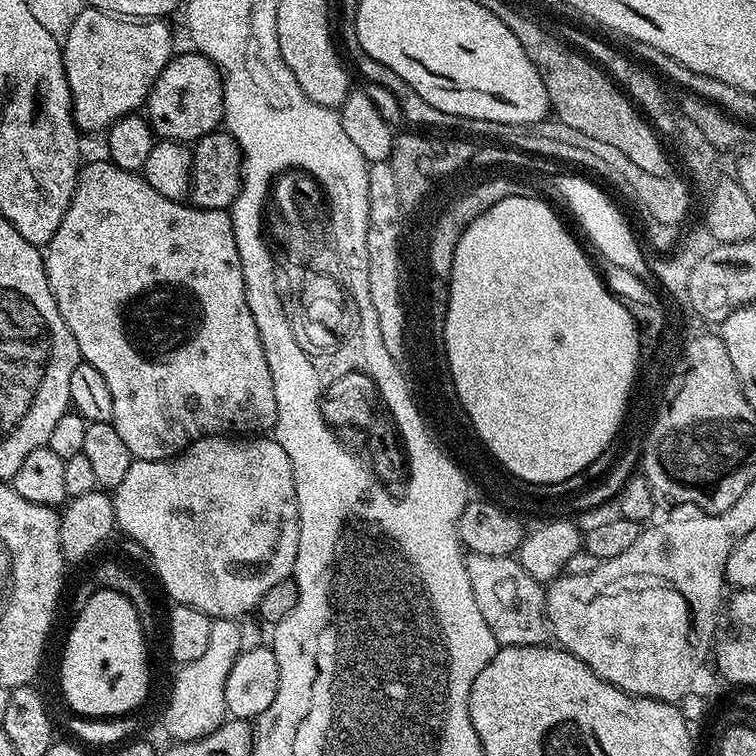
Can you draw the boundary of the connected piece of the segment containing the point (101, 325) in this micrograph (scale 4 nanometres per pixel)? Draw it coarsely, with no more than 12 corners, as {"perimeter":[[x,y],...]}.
{"perimeter":[[81,167],[43,257],[135,459],[268,434],[231,215]]}

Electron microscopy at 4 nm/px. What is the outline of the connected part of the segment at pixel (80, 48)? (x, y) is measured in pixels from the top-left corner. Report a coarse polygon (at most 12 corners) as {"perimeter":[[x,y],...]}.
{"perimeter":[[83,7],[63,39],[81,133],[147,101],[172,28]]}

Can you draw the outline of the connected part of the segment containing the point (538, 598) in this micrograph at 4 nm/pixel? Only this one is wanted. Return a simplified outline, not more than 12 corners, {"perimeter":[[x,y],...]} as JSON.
{"perimeter":[[468,552],[497,645],[543,645],[545,585],[519,559]]}

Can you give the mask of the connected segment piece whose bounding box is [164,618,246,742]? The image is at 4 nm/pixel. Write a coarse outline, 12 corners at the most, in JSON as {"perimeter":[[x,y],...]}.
{"perimeter":[[212,621],[202,658],[172,684],[164,728],[197,740],[226,719],[224,687],[244,632]]}

